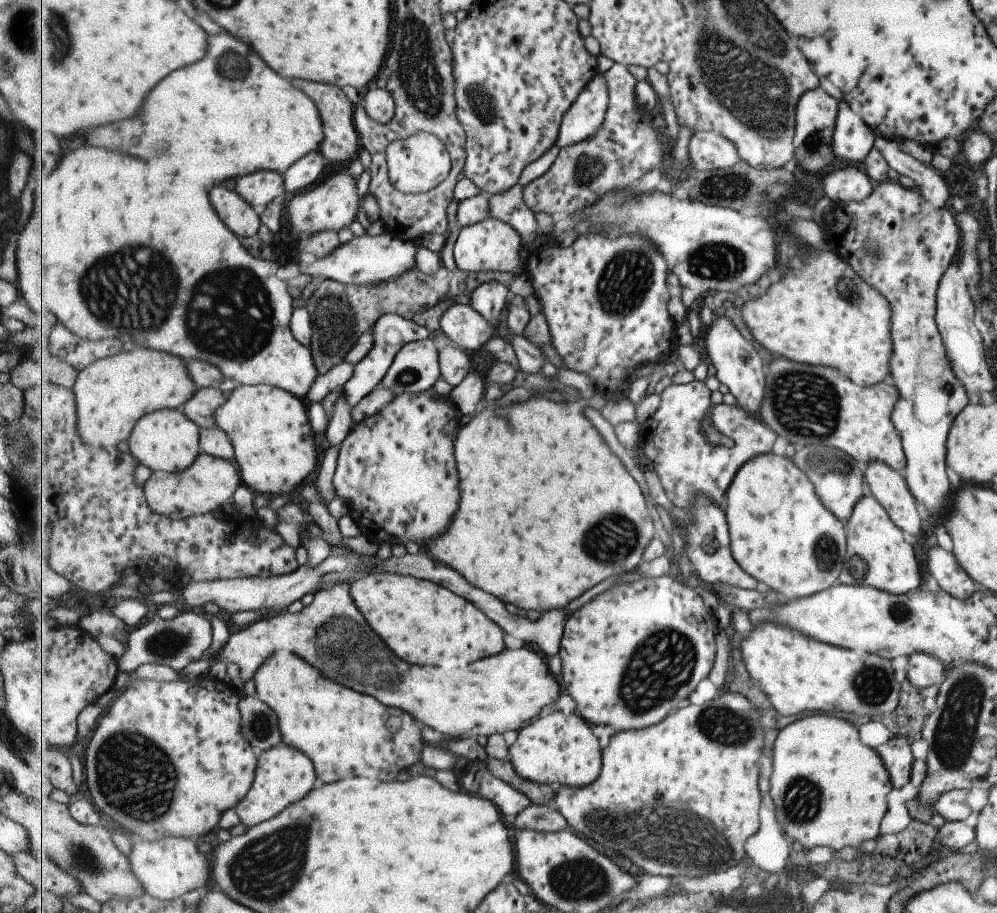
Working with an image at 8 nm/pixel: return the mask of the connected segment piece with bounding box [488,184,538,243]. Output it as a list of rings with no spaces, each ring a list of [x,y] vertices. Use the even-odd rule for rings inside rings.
[[[513,185],[505,193],[488,196],[490,215],[511,224],[522,236],[523,242],[537,242],[537,220],[534,212],[525,204],[524,186]]]

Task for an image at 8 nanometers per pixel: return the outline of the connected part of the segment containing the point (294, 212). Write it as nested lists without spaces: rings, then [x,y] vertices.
[[[346,165],[347,169],[336,171],[332,174],[327,173],[325,178],[323,180],[319,181],[317,184],[314,184],[312,187],[309,187],[308,189],[305,189],[303,192],[300,192],[298,194],[295,194],[294,196],[291,196],[288,198],[287,206],[288,206],[288,213],[290,214],[290,220],[292,225],[292,231],[297,231],[300,240],[307,236],[311,236],[312,234],[323,232],[323,231],[338,231],[341,230],[341,228],[345,228],[345,226],[351,226],[353,222],[355,222],[357,218],[357,214],[359,214],[359,208],[362,207],[362,198],[359,196],[359,188],[357,188],[357,175],[351,176],[351,173],[349,174],[348,166]]]

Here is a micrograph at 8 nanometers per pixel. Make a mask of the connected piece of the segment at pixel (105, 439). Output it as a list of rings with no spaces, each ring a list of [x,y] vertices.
[[[137,348],[131,352],[125,350],[90,364],[79,372],[74,384],[76,405],[78,408],[78,427],[82,439],[90,445],[100,447],[116,447],[120,440],[128,440],[134,431],[134,426],[145,415],[163,409],[181,408],[190,402],[200,388],[192,379],[187,360],[173,354],[165,354],[153,348]]]

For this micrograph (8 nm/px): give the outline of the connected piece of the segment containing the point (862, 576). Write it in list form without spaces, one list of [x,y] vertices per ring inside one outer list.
[[[863,494],[854,504],[846,524],[846,564],[841,574],[843,585],[877,587],[892,595],[902,595],[923,587],[919,582],[917,560],[912,546],[903,538],[902,530],[888,517],[885,509],[871,496]]]

